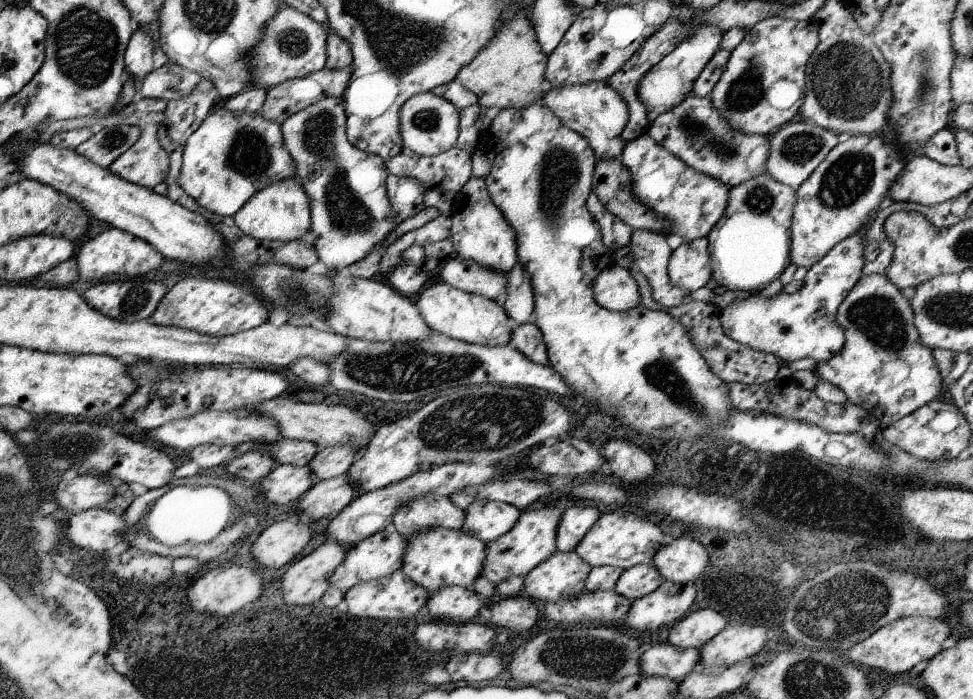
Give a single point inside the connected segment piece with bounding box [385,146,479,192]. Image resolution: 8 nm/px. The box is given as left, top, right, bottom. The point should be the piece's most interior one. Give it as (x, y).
(451, 170)

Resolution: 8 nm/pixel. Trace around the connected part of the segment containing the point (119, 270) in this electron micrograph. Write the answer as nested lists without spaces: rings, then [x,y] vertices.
[[[109,228],[101,232],[97,238],[91,238],[85,244],[81,244],[75,260],[77,260],[79,280],[93,282],[93,284],[101,282],[107,276],[125,276],[127,280],[137,278],[137,276],[143,278],[147,272],[159,270],[161,264],[165,262],[165,258],[151,244],[117,228]]]

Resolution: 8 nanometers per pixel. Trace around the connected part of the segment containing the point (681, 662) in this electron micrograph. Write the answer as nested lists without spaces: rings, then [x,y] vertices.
[[[671,644],[645,646],[639,656],[639,674],[647,678],[669,678],[681,682],[699,664],[699,650],[675,648]]]

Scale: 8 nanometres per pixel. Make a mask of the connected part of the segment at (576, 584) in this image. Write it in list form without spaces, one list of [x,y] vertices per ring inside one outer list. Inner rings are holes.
[[[555,552],[543,564],[537,564],[523,576],[523,592],[529,600],[557,602],[565,596],[577,596],[585,590],[585,580],[591,566],[577,552]]]

